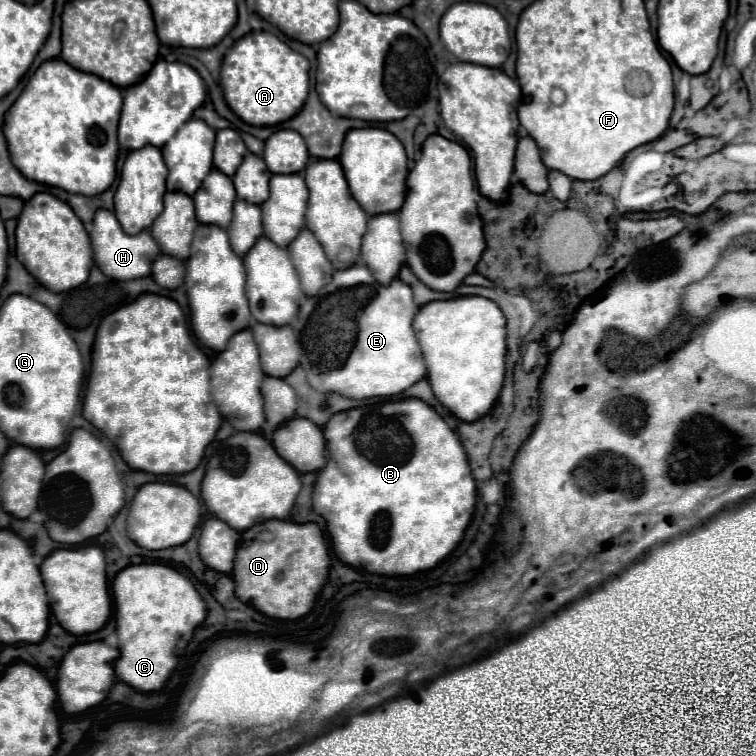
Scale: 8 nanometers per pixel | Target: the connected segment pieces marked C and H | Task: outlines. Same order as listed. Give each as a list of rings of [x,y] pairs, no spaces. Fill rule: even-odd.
[[[138,564],[124,568],[112,584],[116,602],[116,636],[120,658],[116,676],[138,692],[160,690],[196,626],[206,618],[206,604],[192,582],[164,564]]]
[[[110,210],[96,212],[90,240],[92,240],[92,248],[94,248],[96,266],[112,280],[134,280],[134,278],[148,276],[154,258],[160,254],[160,248],[148,230],[134,234],[134,236],[126,234],[122,230],[122,226],[118,226],[118,220],[114,218],[114,212],[110,212]]]

